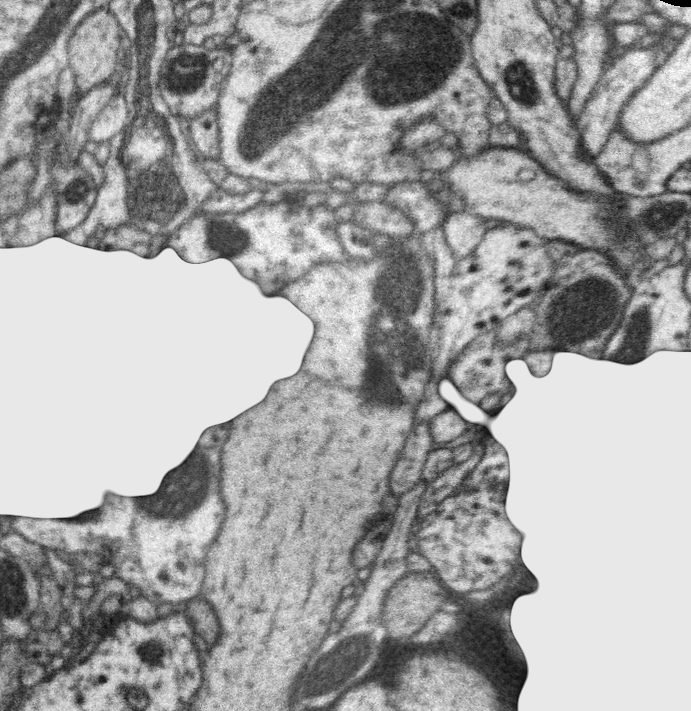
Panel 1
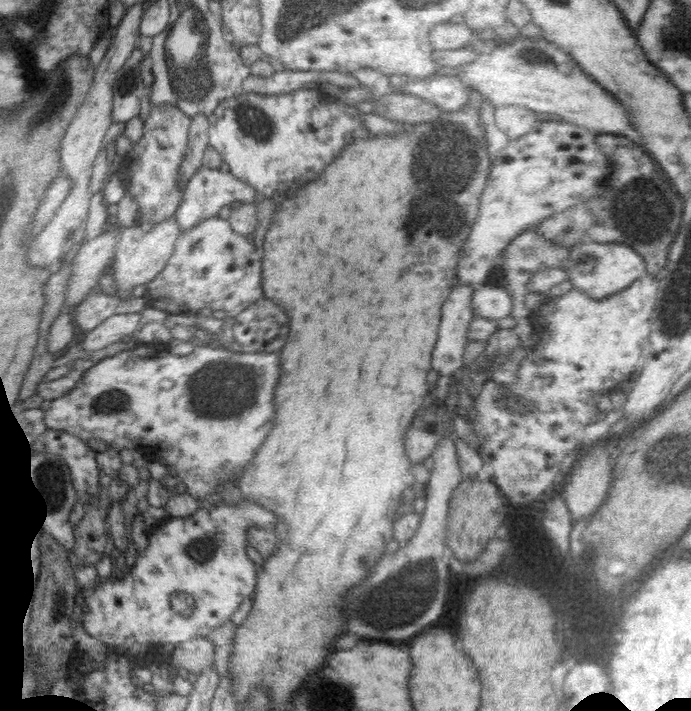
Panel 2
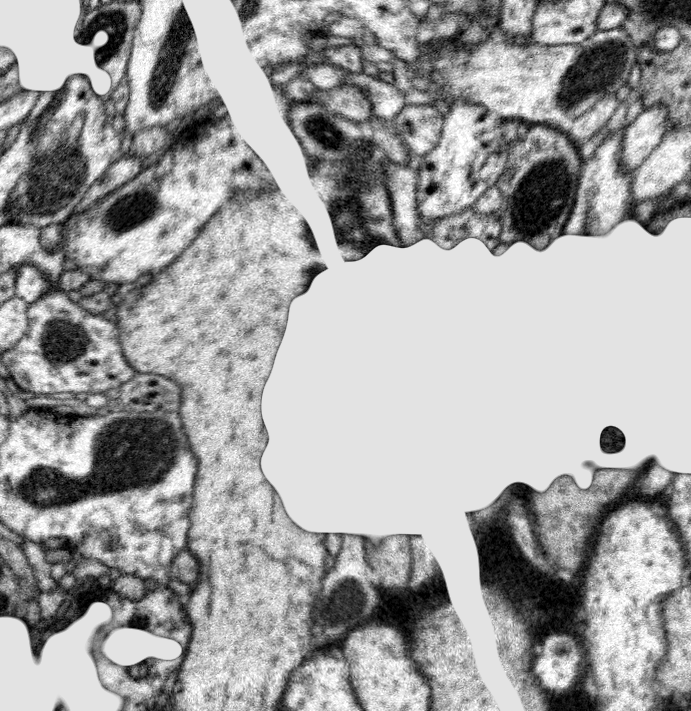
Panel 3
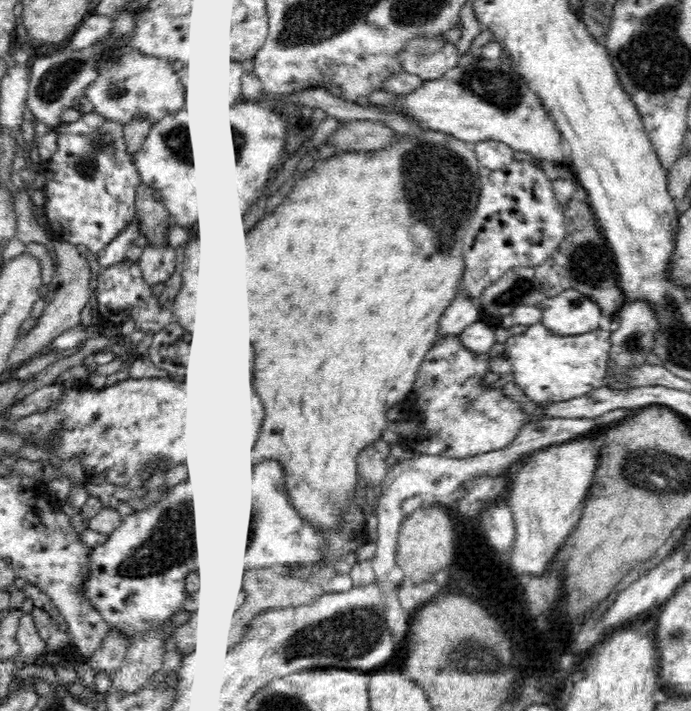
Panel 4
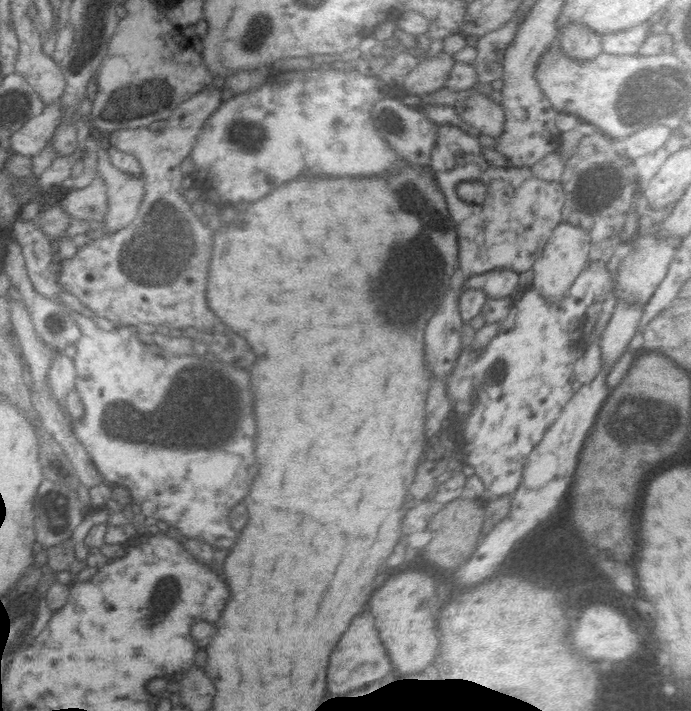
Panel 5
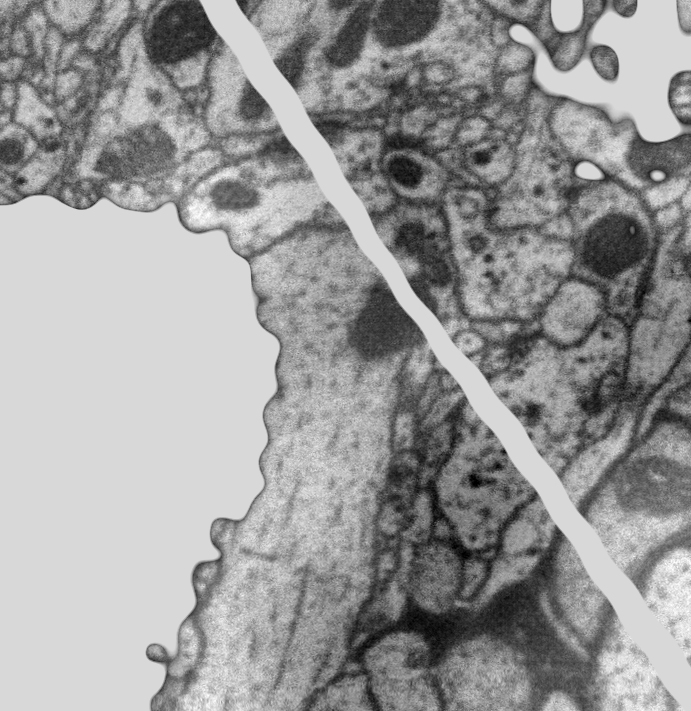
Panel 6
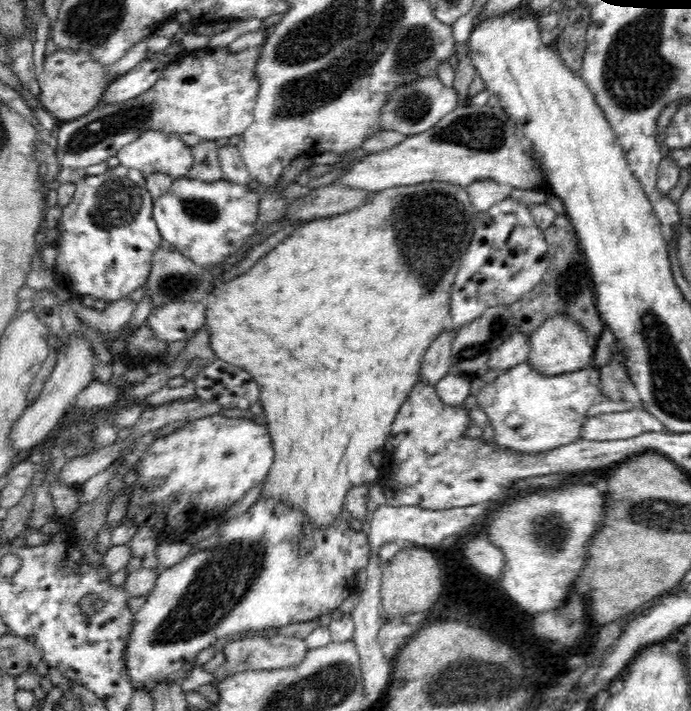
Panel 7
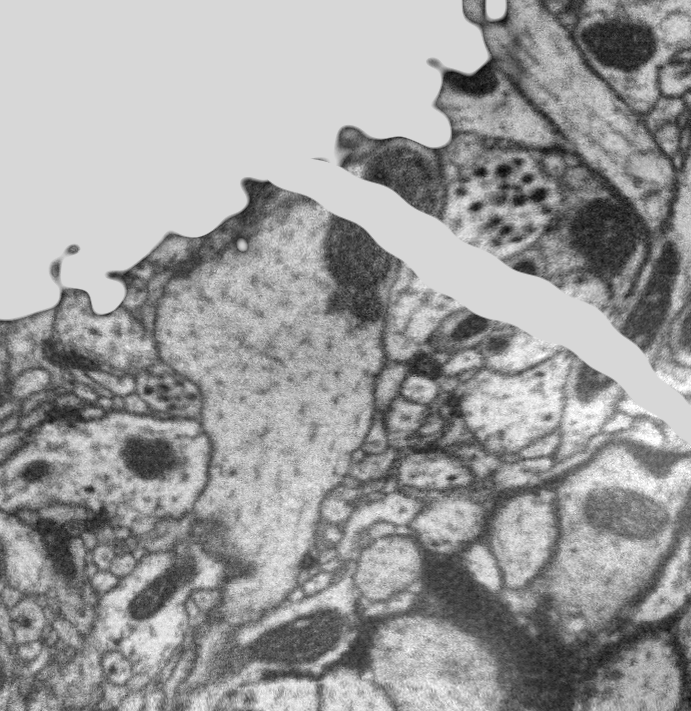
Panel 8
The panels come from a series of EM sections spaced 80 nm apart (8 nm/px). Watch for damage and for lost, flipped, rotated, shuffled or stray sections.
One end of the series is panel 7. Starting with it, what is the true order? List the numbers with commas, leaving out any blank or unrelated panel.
7, 4, 8, 2, 1, 3, 6, 5

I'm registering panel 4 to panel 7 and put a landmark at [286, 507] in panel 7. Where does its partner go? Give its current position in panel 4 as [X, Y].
[289, 460]

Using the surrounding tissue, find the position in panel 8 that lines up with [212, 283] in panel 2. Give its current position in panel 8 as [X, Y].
[103, 345]

